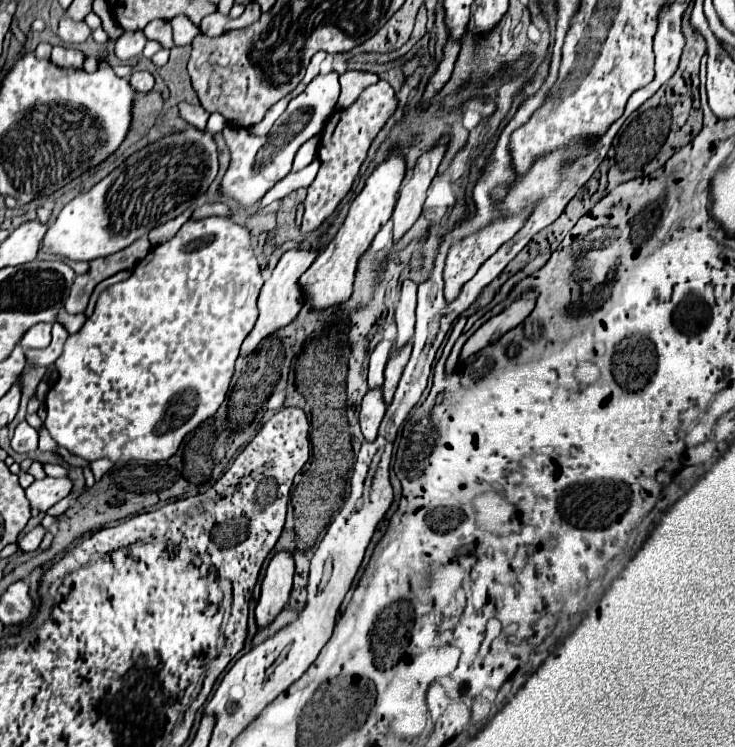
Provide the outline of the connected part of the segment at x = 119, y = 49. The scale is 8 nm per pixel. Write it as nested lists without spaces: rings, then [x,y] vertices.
[[[129,31],[115,41],[115,55],[119,59],[131,59],[135,55],[141,55],[145,43],[147,43],[147,39],[145,39],[143,31],[135,31],[135,33]]]

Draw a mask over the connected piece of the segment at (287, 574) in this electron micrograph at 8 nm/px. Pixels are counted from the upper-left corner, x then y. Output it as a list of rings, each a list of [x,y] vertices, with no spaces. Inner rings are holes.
[[[279,551],[271,559],[263,585],[261,585],[261,599],[255,609],[257,625],[263,629],[269,625],[275,615],[289,603],[289,593],[293,587],[295,575],[295,559],[291,551]]]

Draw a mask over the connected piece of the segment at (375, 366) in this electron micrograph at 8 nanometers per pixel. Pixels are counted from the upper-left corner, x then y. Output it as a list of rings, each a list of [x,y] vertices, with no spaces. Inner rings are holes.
[[[383,339],[375,347],[375,351],[371,353],[371,363],[369,363],[369,389],[381,387],[381,383],[383,383],[383,371],[385,371],[385,365],[387,365],[391,347],[393,347],[393,341],[391,339]]]

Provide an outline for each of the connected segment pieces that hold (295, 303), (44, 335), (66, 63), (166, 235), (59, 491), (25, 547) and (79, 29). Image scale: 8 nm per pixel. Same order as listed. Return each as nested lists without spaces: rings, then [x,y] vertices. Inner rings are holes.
[[[291,249],[291,251],[283,253],[283,257],[279,259],[279,263],[277,263],[277,267],[273,269],[271,277],[265,281],[265,285],[263,285],[263,289],[261,289],[259,303],[257,303],[257,305],[259,305],[259,319],[257,319],[253,331],[245,337],[241,351],[255,351],[257,345],[261,343],[261,339],[265,339],[265,337],[269,337],[273,331],[279,331],[281,327],[289,325],[289,323],[297,317],[297,313],[299,313],[299,311],[303,309],[303,305],[305,305],[305,295],[303,295],[303,291],[301,291],[299,277],[303,275],[305,269],[311,267],[311,263],[313,263],[313,259],[317,259],[317,255],[319,255],[319,251],[315,251],[315,249],[311,249],[311,251]]]
[[[39,323],[31,327],[23,337],[21,337],[21,347],[25,349],[45,349],[51,339],[51,323]]]
[[[53,47],[51,51],[51,61],[57,67],[75,67],[81,69],[81,61],[83,61],[83,53],[77,49],[65,49],[65,47]]]
[[[190,207],[175,219],[162,223],[152,229],[148,234],[152,246],[159,245],[173,238],[180,227],[190,219],[193,210],[194,207]]]
[[[45,477],[41,481],[35,481],[27,491],[27,499],[31,501],[31,507],[39,509],[39,511],[47,511],[49,507],[53,507],[57,501],[61,501],[63,497],[67,497],[73,489],[73,481],[69,477]]]
[[[38,525],[23,538],[17,540],[19,550],[22,550],[23,552],[32,552],[37,550],[45,533],[46,530],[41,525]]]
[[[63,17],[63,19],[59,21],[57,35],[61,37],[63,43],[67,43],[67,45],[77,45],[77,43],[83,43],[83,41],[91,35],[91,29],[89,29],[83,21],[77,23],[77,21],[69,19],[69,17]]]

